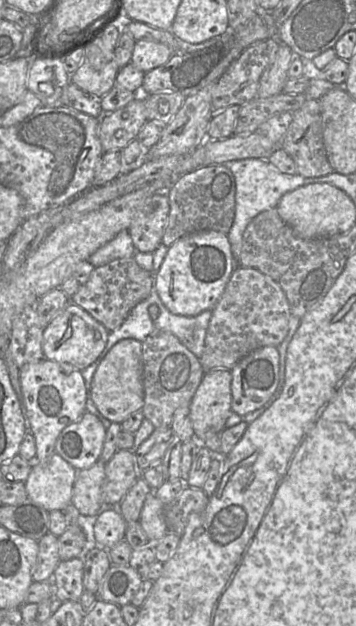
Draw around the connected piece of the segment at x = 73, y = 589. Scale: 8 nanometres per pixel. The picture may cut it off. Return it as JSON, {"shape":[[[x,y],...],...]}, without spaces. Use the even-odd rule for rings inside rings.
{"shape":[[[83,556],[60,561],[52,575],[55,596],[64,601],[79,601],[85,591],[83,585]]]}

